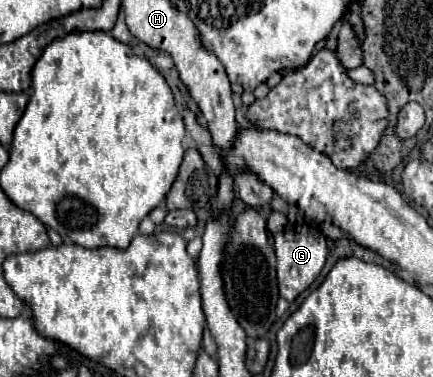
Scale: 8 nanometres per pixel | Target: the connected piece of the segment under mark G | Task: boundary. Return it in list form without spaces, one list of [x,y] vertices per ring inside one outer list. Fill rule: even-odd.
[[[295,227],[289,231],[275,233],[275,253],[277,253],[277,281],[279,293],[287,301],[293,301],[301,291],[305,291],[321,273],[327,259],[327,239],[323,233],[305,227]]]

